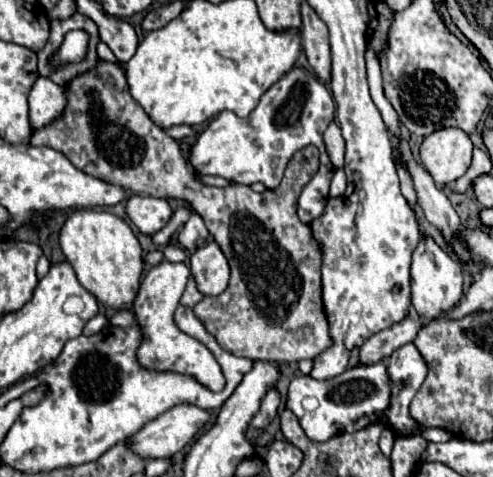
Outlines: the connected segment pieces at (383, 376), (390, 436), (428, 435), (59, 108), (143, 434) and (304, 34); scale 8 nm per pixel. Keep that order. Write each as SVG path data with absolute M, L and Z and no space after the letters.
M377 362L373 366L349 368L333 380L313 380L311 376L293 378L289 384L285 408L289 408L299 418L299 424L309 440L327 442L337 434L351 434L373 422L379 422L385 408L389 406L389 396L391 384L387 366L385 362Z
M385 428L385 430L381 432L381 438L379 438L379 448L381 448L381 452L383 452L385 456L389 456L391 448L393 448L393 440L395 440L395 434L393 434L389 428Z
M425 428L421 432L421 436L425 436L425 440L429 440L429 442L447 442L453 438L453 434L449 434L443 428Z
M39 76L29 92L29 124L33 130L49 126L67 106L69 90L51 78Z
M177 404L175 408L157 416L155 420L147 422L141 430L137 430L133 436L129 436L127 446L141 458L171 458L175 452L183 450L185 444L189 444L195 438L195 434L205 426L207 420L209 420L207 410L197 408L193 404Z
M301 4L303 14L303 26L301 26L301 38L303 38L303 50L307 54L307 60L315 72L315 76L329 84L331 80L331 50L329 50L329 32L325 22L313 12L309 4Z

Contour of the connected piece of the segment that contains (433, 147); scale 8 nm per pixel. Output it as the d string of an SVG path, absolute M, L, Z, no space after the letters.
M441 128L425 136L421 144L421 164L437 186L457 180L471 164L473 144L459 128Z

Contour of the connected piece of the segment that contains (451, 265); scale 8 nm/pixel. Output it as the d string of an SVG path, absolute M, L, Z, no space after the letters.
M423 236L413 252L413 264L411 264L411 300L417 314L425 320L441 318L447 310L455 308L463 296L463 270L449 254L445 254L433 238Z

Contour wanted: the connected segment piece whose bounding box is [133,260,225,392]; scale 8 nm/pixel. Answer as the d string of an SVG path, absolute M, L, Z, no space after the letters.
M169 260L159 262L145 274L133 304L133 312L139 320L139 326L145 332L145 344L141 344L137 358L147 368L161 368L161 370L169 368L173 372L185 372L197 376L201 384L205 384L213 392L219 392L225 386L225 378L221 376L221 368L217 360L213 360L213 354L199 340L187 336L173 324L173 312L181 300L189 276L191 272L185 262L169 262Z

